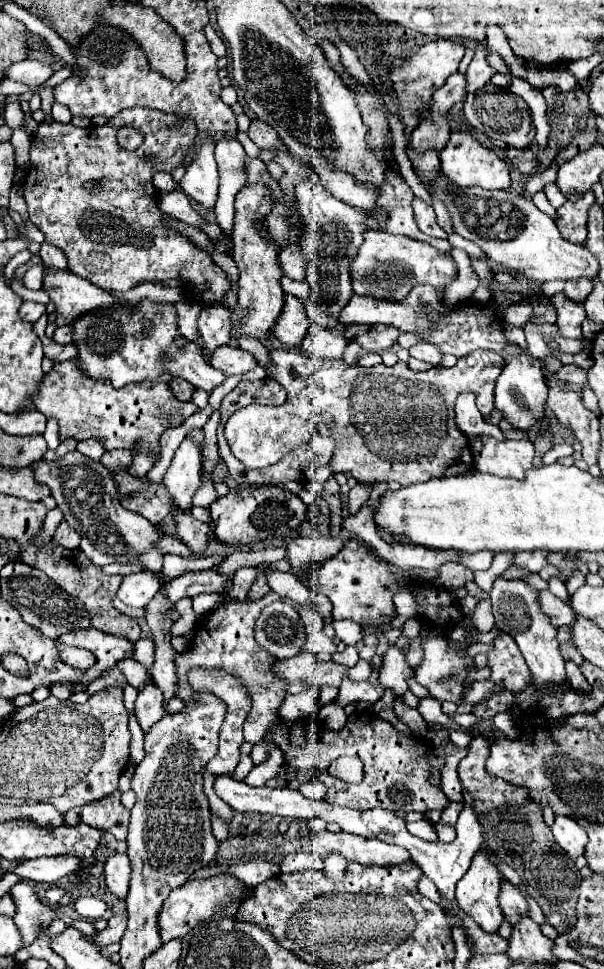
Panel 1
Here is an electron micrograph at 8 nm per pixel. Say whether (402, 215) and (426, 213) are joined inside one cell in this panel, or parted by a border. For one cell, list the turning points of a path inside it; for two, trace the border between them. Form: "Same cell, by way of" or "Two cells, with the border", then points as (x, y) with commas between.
Two cells, with the border (415, 198), (412, 202), (412, 208), (414, 213), (414, 220), (416, 221), (418, 228), (428, 236), (433, 236), (439, 239), (447, 239)

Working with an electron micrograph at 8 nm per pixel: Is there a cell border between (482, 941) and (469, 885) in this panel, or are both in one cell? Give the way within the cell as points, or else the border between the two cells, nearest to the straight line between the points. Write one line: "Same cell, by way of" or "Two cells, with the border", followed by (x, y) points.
Two cells, with the border (457, 906), (468, 914), (484, 932), (488, 934), (498, 933)

